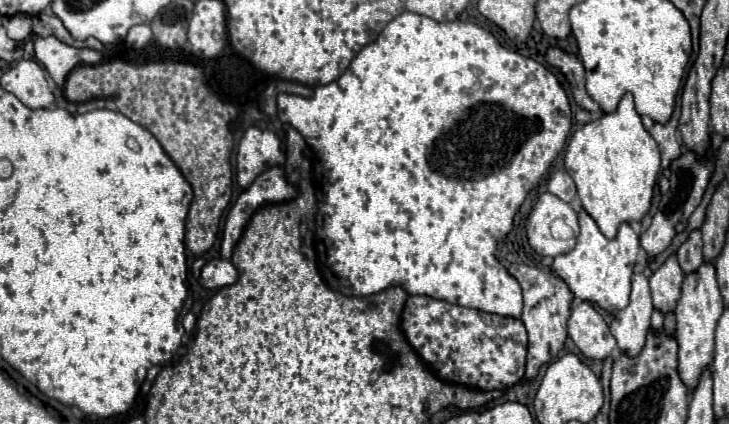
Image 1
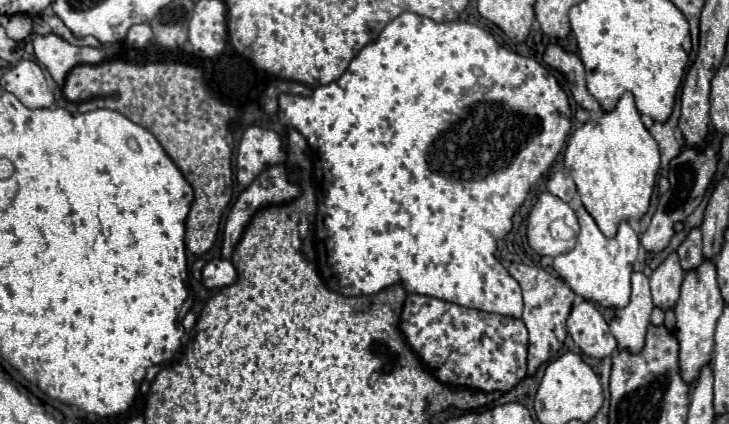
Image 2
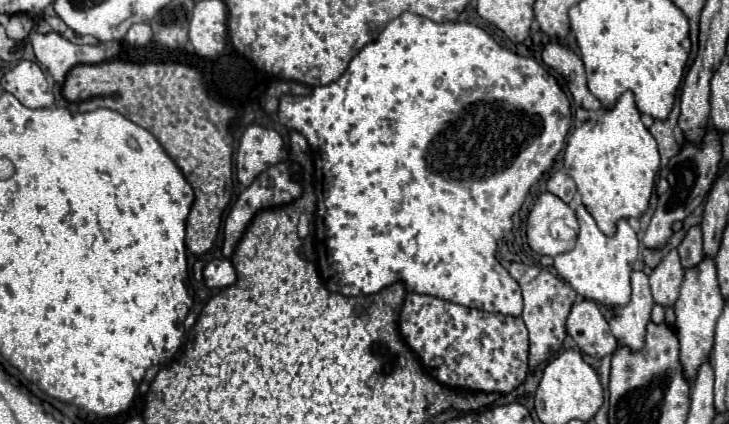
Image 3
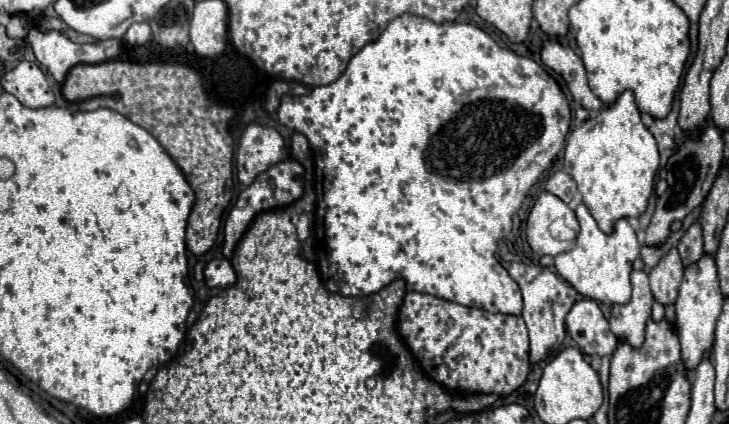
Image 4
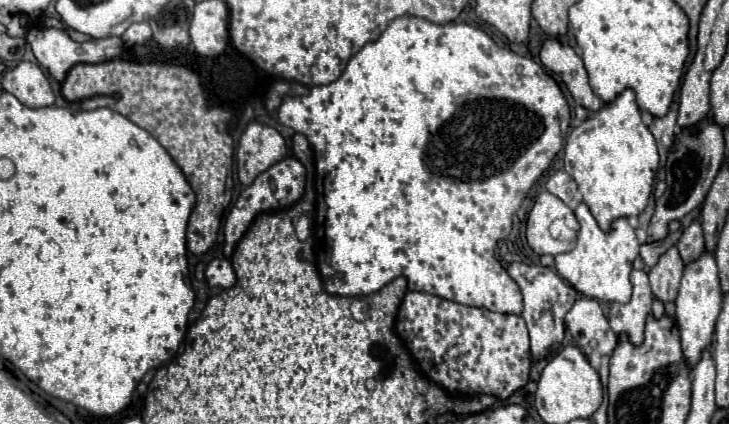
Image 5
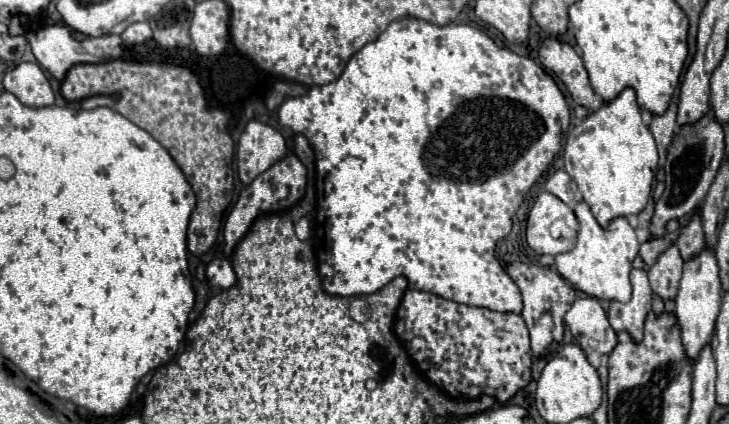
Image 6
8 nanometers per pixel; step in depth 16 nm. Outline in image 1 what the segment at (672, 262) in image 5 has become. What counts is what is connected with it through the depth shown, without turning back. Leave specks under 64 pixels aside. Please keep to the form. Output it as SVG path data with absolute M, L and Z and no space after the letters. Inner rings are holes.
M670 254L668 260L650 276L650 290L654 308L662 310L664 314L676 308L680 298L680 286L684 280L684 272L676 260L676 254Z

